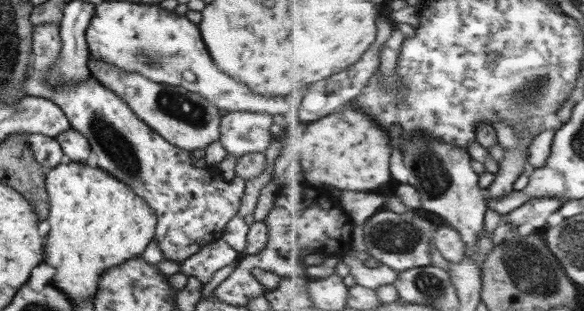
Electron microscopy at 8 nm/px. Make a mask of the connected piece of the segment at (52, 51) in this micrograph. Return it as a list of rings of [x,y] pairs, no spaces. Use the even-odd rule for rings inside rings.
[[[46,22],[32,27],[32,70],[28,78],[24,80],[23,86],[26,96],[39,97],[50,100],[56,104],[64,113],[70,128],[80,132],[89,143],[91,152],[91,163],[107,174],[114,176],[121,183],[126,184],[141,200],[149,205],[156,216],[154,238],[163,260],[181,262],[191,254],[195,254],[203,245],[221,238],[225,225],[236,221],[236,212],[240,198],[244,191],[244,180],[233,176],[231,180],[224,178],[213,178],[206,167],[198,168],[191,165],[191,152],[180,149],[169,144],[162,136],[159,136],[152,128],[139,120],[132,110],[113,91],[105,88],[96,79],[85,79],[77,81],[64,87],[54,89],[44,79],[50,72],[50,68],[56,64],[61,48],[60,36],[58,34],[59,22]]]

